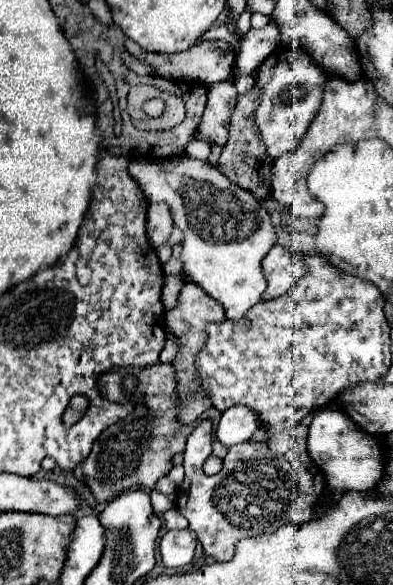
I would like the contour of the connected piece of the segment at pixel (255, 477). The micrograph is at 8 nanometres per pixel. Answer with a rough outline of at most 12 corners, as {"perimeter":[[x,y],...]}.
{"perimeter":[[214,427],[185,449],[177,509],[205,555],[229,561],[235,543],[303,523],[325,479],[295,447],[229,447],[205,475]]}

